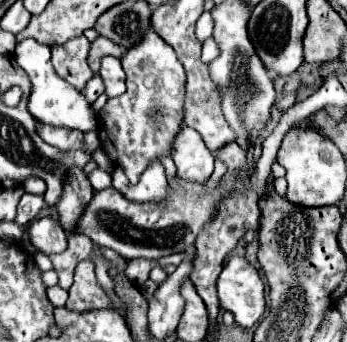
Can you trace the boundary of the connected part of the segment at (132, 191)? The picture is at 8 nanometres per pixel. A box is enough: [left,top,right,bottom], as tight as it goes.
[113,162,167,204]

